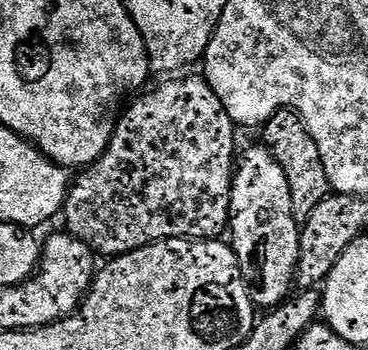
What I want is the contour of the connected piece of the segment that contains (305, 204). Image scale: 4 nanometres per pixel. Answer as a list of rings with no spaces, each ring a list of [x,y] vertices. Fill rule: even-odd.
[[[290,110],[273,114],[273,118],[269,118],[266,124],[262,125],[261,132],[262,143],[271,149],[281,170],[285,170],[296,217],[306,218],[332,191],[329,178],[325,174],[325,166],[321,162],[321,154],[317,150],[317,142],[313,142],[309,130],[303,125],[303,119]]]

